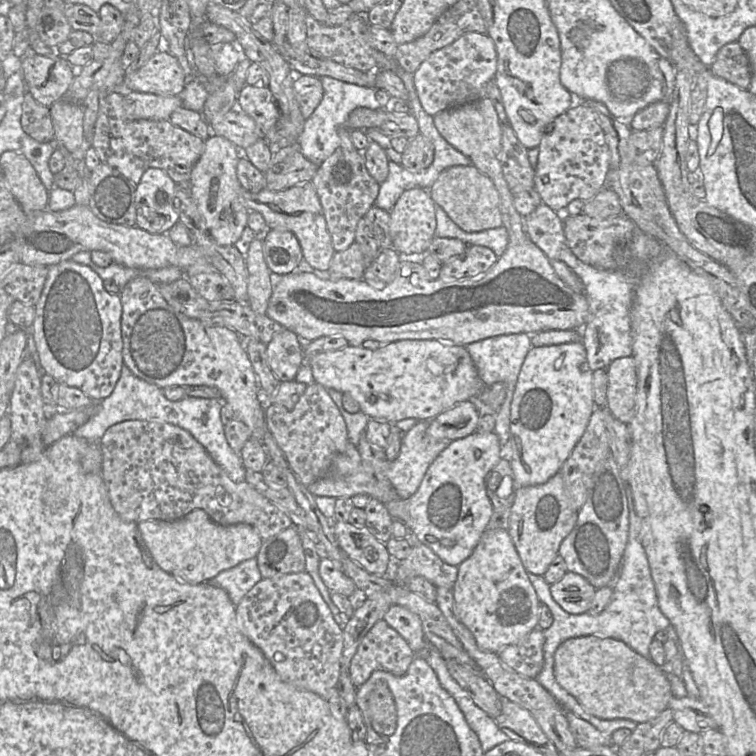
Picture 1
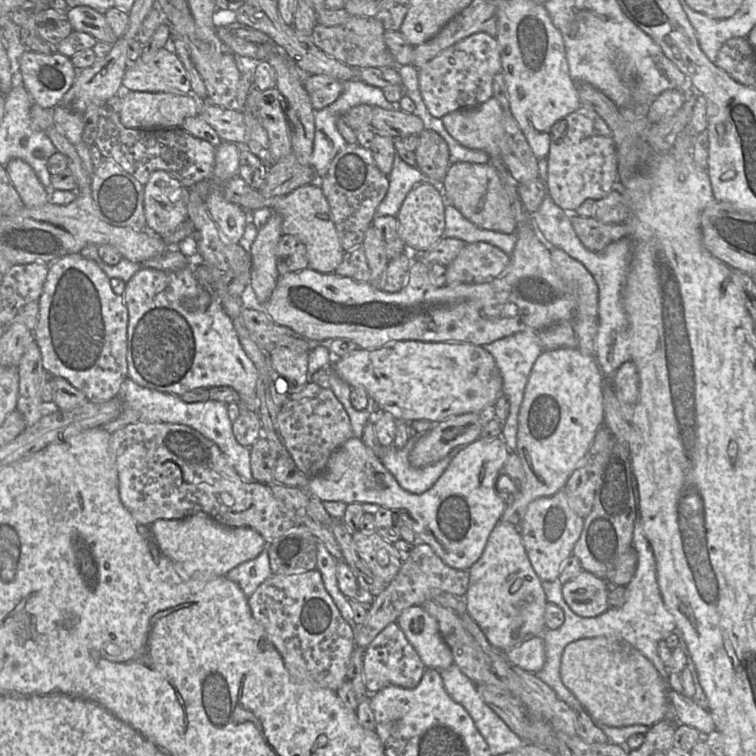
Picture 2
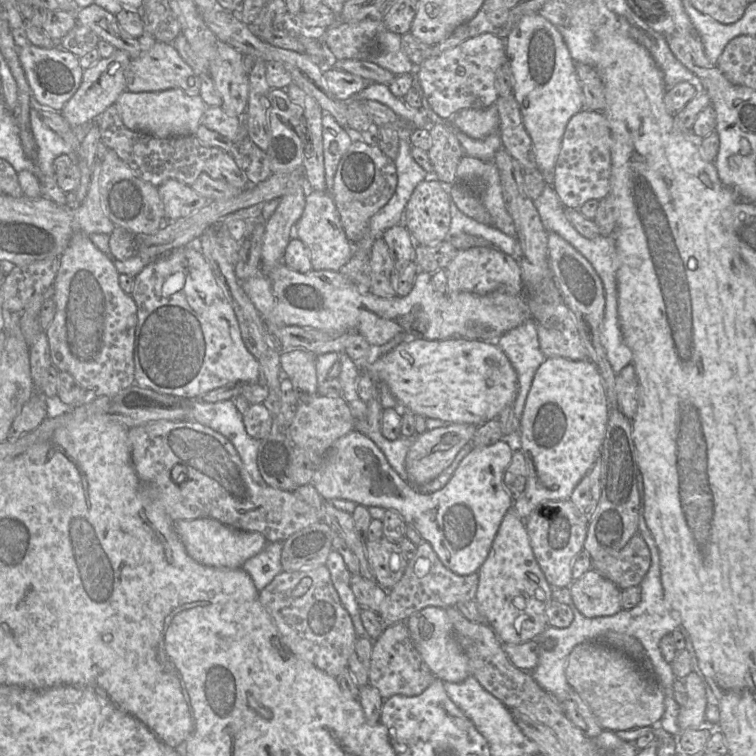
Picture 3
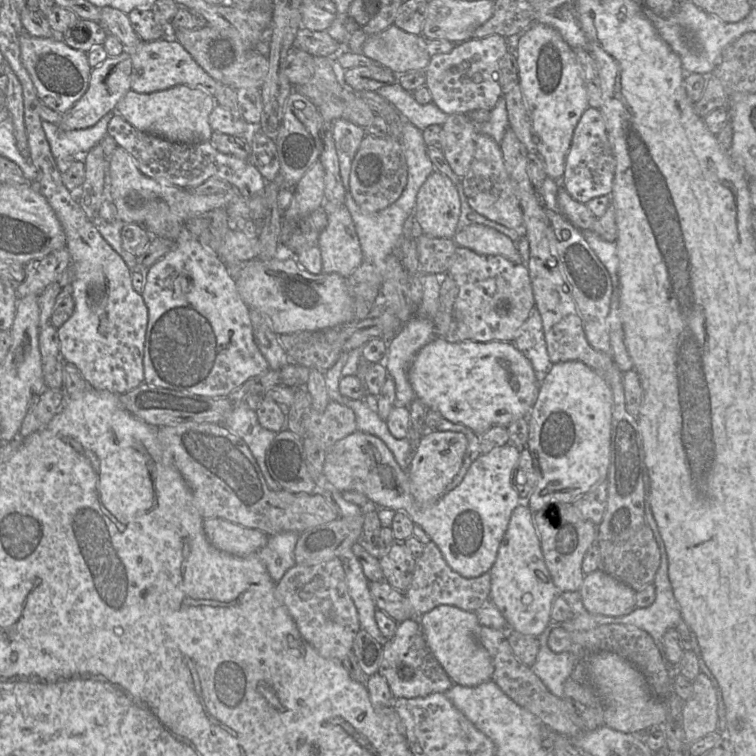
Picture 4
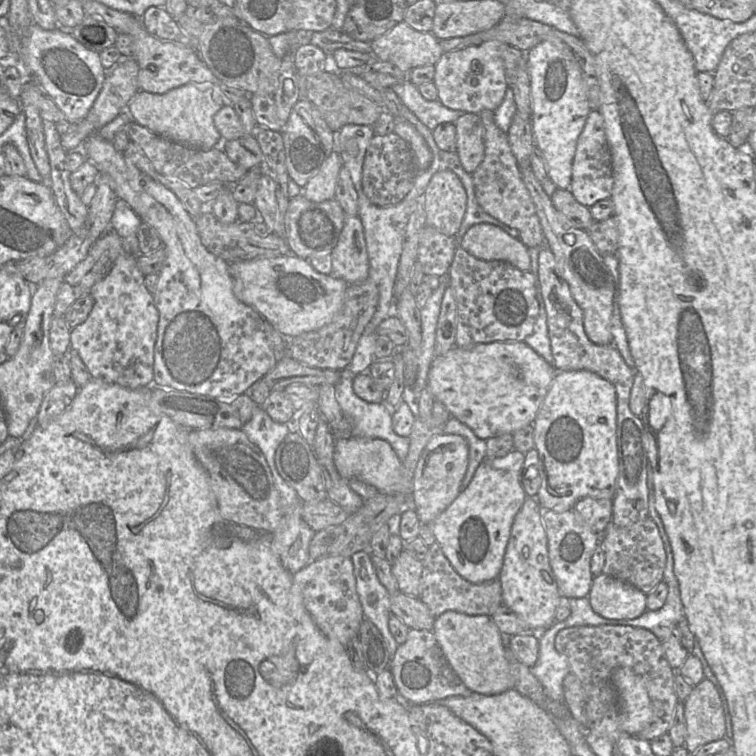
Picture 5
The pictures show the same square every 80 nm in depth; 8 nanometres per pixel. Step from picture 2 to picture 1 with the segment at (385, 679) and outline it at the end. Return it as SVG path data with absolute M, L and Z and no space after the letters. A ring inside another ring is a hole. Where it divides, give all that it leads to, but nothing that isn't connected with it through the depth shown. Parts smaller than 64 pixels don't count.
M379 620L365 635L350 662L351 682L358 688L377 670L402 676L415 657L401 635L387 622Z

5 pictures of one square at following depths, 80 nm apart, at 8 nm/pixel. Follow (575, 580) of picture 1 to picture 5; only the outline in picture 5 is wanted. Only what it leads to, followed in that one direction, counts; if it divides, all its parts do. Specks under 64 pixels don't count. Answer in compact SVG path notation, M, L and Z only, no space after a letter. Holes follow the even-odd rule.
M594 576L588 594L595 613L607 619L634 619L645 611L647 594L637 587L613 576Z

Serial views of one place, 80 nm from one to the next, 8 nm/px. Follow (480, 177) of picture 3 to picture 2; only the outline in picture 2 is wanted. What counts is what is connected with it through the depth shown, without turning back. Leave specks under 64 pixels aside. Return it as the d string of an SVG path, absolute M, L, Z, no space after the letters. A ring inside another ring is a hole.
M456 162L451 164L439 184L446 203L454 206L467 220L479 228L514 234L516 221L499 175L489 163Z

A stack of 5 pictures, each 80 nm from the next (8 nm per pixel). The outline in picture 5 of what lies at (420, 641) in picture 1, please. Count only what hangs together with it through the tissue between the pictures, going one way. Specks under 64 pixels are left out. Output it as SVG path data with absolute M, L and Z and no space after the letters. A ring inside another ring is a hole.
M446 611L435 618L432 632L449 664L471 691L495 695L514 689L514 676L504 644L504 636L509 635L503 635L491 617Z

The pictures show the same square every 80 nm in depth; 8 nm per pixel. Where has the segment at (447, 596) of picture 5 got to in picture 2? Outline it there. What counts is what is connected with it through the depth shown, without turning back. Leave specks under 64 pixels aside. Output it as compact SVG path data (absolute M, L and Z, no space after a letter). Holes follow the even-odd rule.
M417 542L414 544L411 555L402 563L396 576L368 605L368 614L364 623L357 624L353 629L355 646L365 649L387 625L396 622L405 609L421 606L442 592L464 597L468 587L468 571L458 570L446 565L430 545Z

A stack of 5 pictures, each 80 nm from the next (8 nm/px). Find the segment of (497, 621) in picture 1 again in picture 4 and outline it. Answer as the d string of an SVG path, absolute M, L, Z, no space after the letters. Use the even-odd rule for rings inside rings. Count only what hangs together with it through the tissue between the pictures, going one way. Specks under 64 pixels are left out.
M520 502L513 510L496 560L489 571L491 577L489 601L502 613L511 630L539 637L552 622L552 603L560 592L545 564L533 514L526 502ZM525 594L532 596L529 604L522 601Z

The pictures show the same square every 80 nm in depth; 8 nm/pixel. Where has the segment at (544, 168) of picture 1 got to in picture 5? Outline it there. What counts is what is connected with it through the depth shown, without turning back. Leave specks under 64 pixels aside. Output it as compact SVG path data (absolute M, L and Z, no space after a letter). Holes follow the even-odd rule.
M591 110L577 139L572 161L571 183L568 190L577 202L590 208L598 201L610 199L612 188L612 160L605 136L603 118L599 111Z

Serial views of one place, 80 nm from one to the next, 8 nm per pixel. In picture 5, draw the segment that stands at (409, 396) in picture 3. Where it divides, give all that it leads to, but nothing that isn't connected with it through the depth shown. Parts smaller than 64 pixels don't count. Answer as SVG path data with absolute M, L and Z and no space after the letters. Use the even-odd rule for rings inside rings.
M524 341L491 342L462 349L454 346L447 353L437 355L428 372L427 386L436 401L441 402L451 417L467 425L483 440L513 434L516 430L532 425L557 371Z

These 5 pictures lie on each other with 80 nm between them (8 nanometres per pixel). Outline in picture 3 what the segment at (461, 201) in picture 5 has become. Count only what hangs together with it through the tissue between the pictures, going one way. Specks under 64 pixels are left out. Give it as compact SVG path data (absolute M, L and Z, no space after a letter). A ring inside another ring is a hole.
M428 177L413 191L403 214L403 225L416 245L429 246L449 238L451 199L447 187Z

